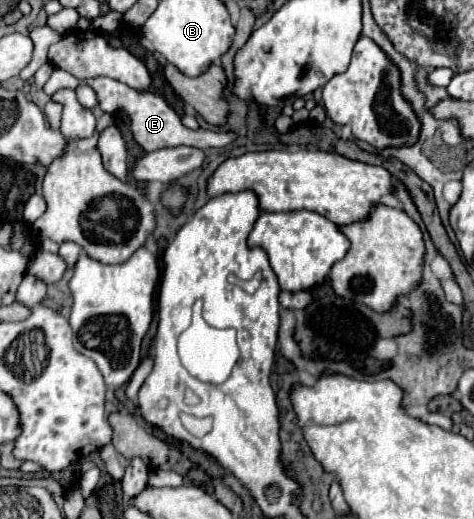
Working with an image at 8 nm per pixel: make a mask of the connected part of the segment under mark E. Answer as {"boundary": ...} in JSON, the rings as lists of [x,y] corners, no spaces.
{"boundary":[[[53,70],[51,78],[47,80],[47,84],[43,86],[43,90],[51,96],[55,90],[59,88],[77,88],[77,86],[83,86],[83,84],[89,84],[95,94],[97,94],[97,100],[99,100],[99,108],[107,114],[113,114],[113,112],[125,112],[131,120],[131,132],[133,132],[133,138],[135,142],[147,150],[147,152],[153,152],[153,150],[161,150],[161,148],[177,148],[177,146],[191,146],[191,148],[199,148],[199,150],[205,150],[205,148],[223,148],[227,146],[229,142],[235,140],[233,134],[223,134],[223,132],[211,132],[211,130],[189,130],[181,124],[179,116],[175,114],[175,110],[155,92],[141,92],[141,90],[135,90],[131,86],[125,86],[123,82],[117,82],[113,78],[107,78],[107,76],[97,76],[97,78],[73,78],[69,72],[65,70]]]}

